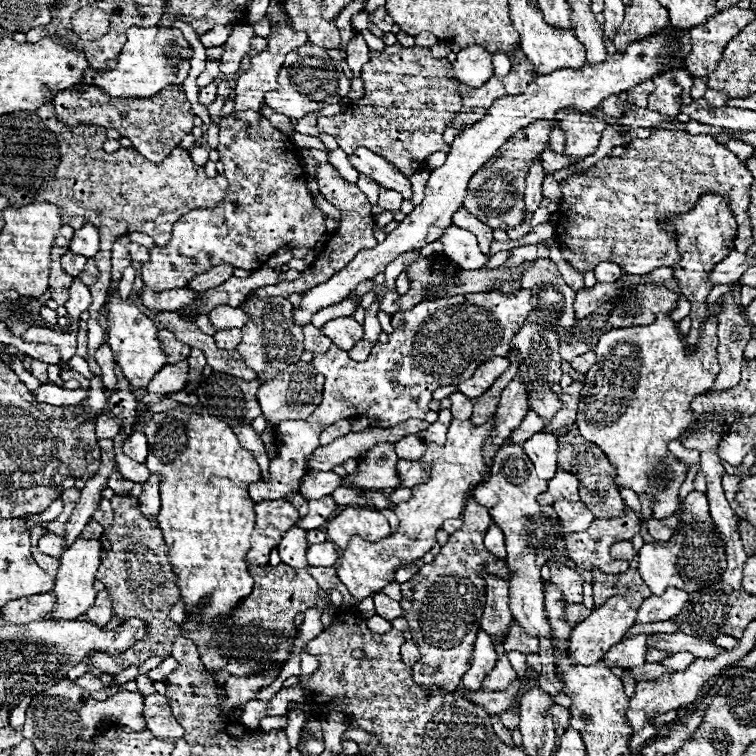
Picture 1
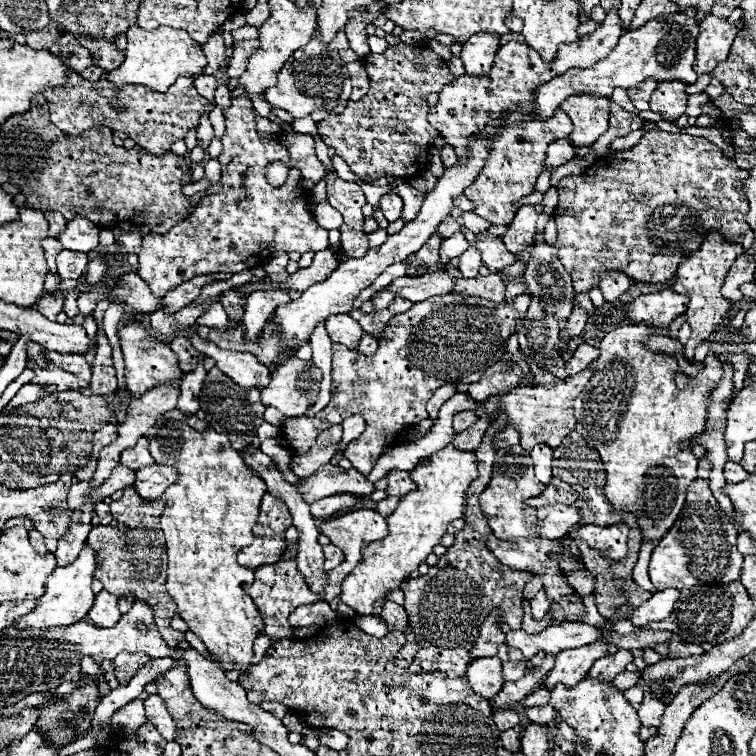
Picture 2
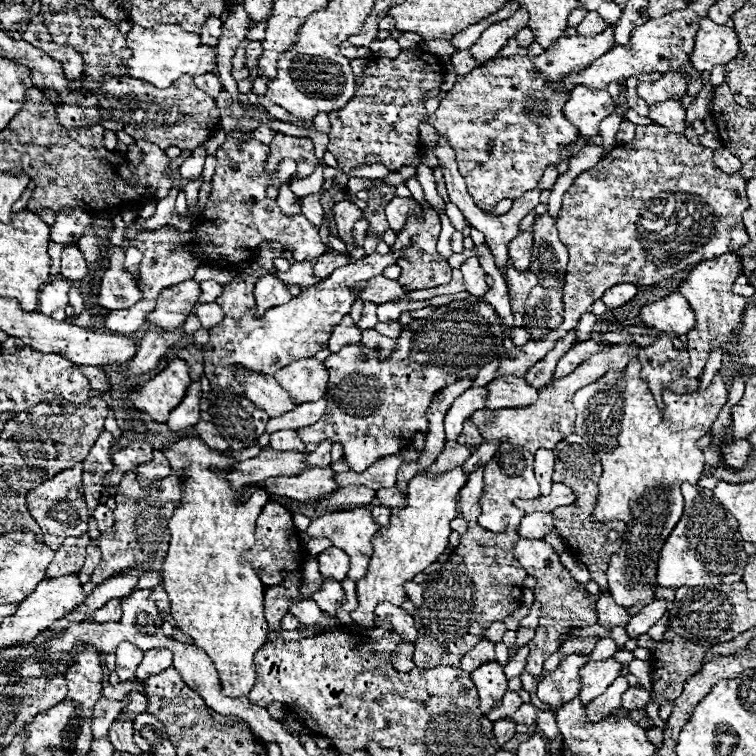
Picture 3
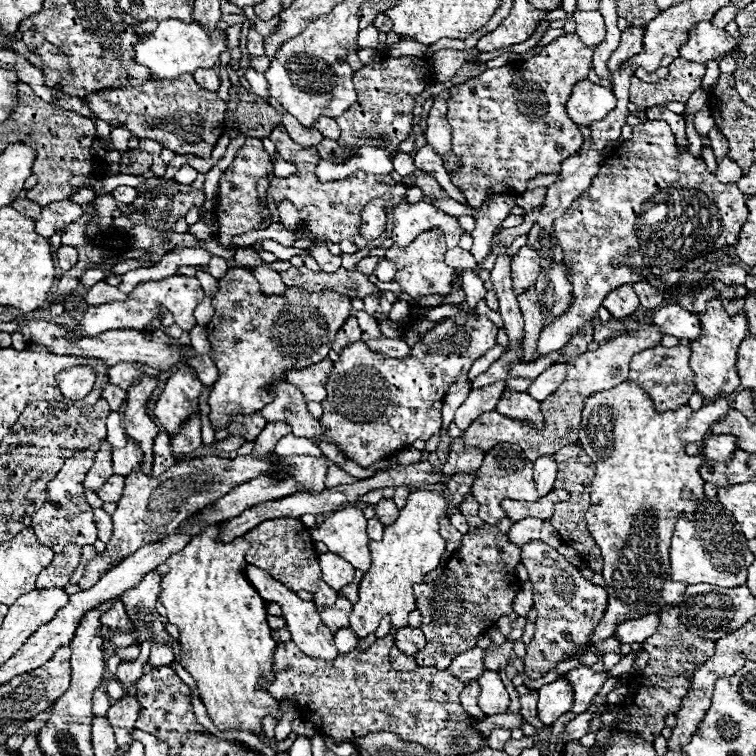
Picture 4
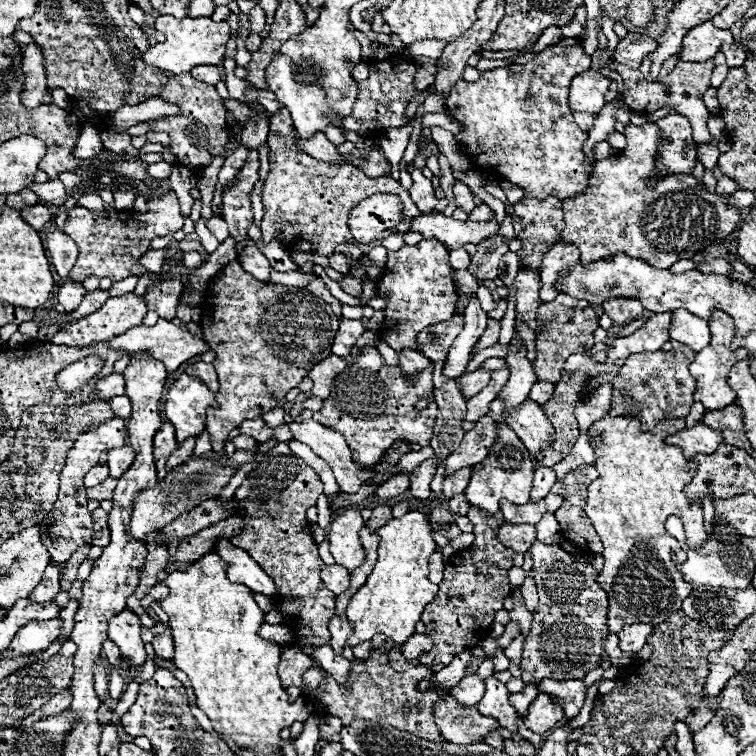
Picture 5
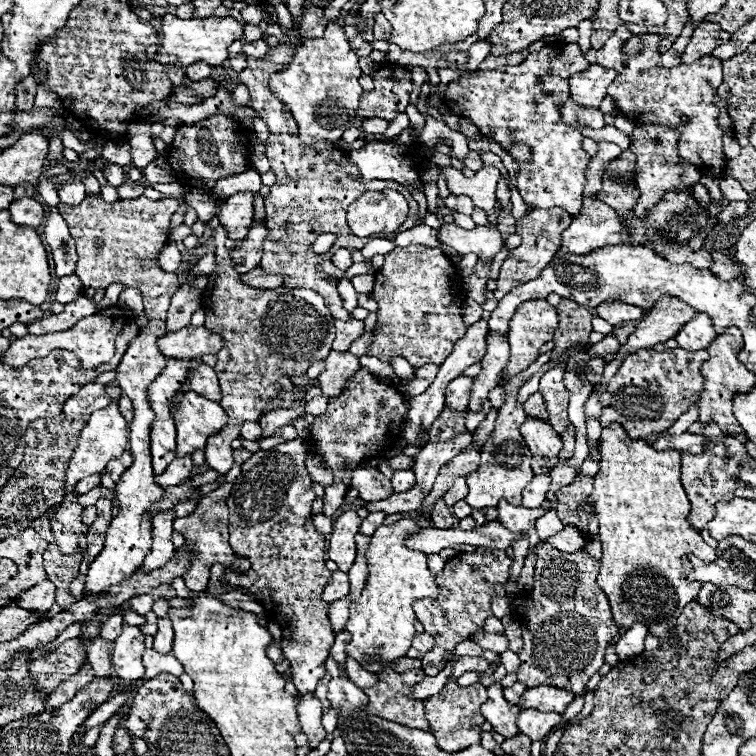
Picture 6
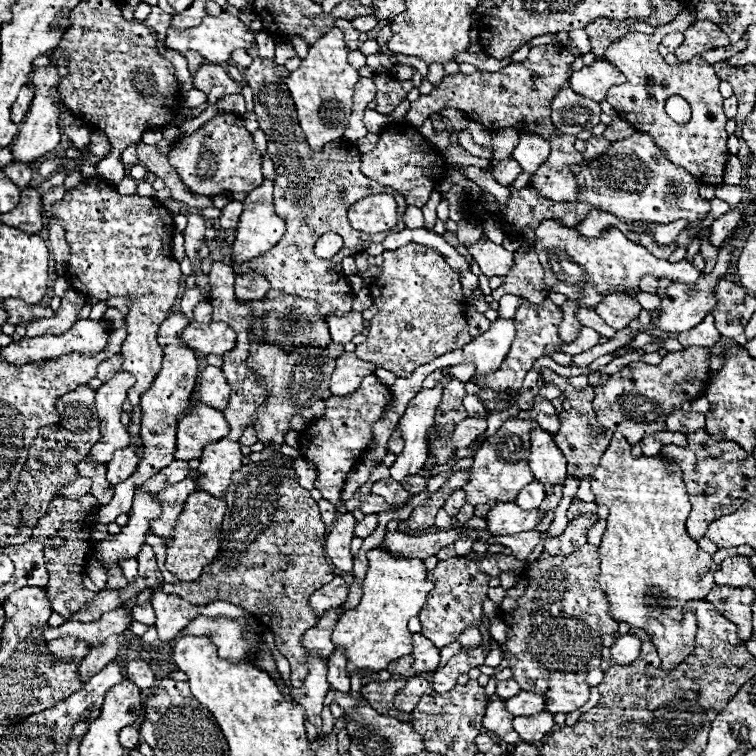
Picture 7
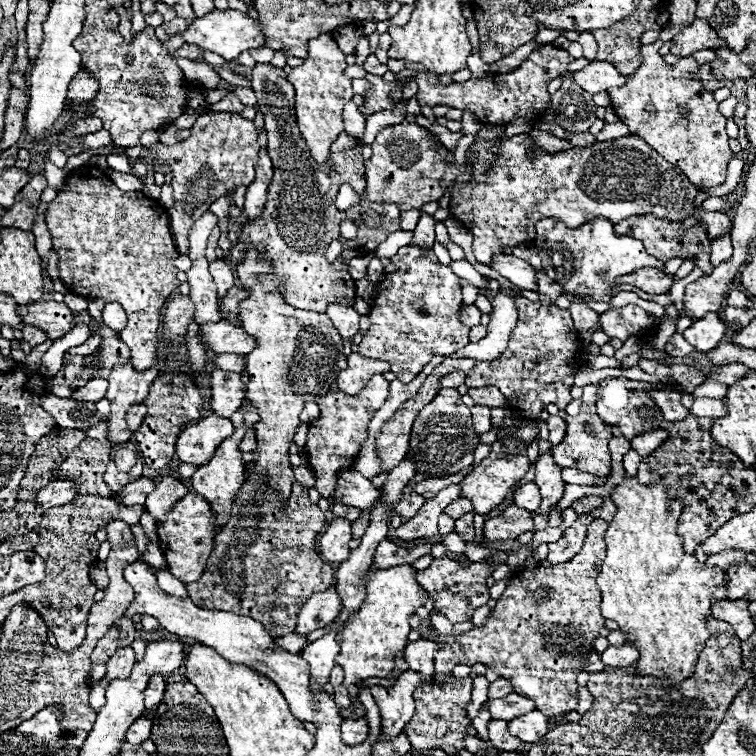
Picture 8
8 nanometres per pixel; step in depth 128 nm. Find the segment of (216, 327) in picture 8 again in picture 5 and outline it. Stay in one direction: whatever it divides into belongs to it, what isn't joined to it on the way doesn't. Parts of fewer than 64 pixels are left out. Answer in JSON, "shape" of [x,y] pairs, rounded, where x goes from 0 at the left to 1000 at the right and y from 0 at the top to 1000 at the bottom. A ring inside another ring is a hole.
{"shape":[[[214,421],[204,431],[180,431],[180,434],[172,434],[169,439],[164,439],[164,442],[153,444],[151,450],[146,450],[146,458],[153,460],[153,463],[167,466],[169,471],[183,468],[183,466],[196,466],[206,476],[217,479],[217,484],[220,484],[222,492],[235,489],[238,481],[243,481],[246,476],[251,476],[257,471],[270,468],[278,460],[265,444],[259,444],[259,442],[249,439],[246,434],[238,434],[238,431],[233,431],[233,429],[222,426],[222,423],[214,423]]]}

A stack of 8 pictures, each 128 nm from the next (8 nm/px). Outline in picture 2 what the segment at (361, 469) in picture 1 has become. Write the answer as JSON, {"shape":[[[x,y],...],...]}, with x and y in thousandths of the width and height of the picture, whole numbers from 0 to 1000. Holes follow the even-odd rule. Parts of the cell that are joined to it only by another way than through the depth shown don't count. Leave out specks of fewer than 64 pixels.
{"shape":[[[431,614],[429,619],[423,619],[418,630],[407,630],[407,635],[397,635],[392,646],[407,664],[426,661],[431,656],[442,656],[452,651],[476,653],[476,656],[487,656],[489,651],[495,651],[495,640],[484,638],[481,627],[471,624],[468,619],[455,622],[439,614]]]}

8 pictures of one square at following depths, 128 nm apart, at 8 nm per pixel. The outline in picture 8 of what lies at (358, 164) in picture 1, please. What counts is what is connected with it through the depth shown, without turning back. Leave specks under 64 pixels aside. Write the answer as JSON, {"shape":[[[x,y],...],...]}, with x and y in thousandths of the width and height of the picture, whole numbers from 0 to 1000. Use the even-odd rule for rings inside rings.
{"shape":[[[534,325],[516,341],[516,347],[526,352],[526,357],[511,362],[497,378],[497,397],[487,413],[489,434],[474,455],[474,466],[492,476],[516,479],[516,489],[524,500],[540,508],[556,495],[571,471],[593,471],[614,460],[622,452],[622,434],[606,423],[611,407],[606,365],[595,352],[582,349],[571,331]]]}

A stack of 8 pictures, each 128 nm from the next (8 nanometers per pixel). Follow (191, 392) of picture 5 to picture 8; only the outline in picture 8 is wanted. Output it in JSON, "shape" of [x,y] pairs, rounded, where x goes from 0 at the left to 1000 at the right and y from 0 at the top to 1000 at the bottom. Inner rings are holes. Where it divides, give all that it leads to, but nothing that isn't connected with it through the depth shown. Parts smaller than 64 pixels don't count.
{"shape":[[[278,548],[254,563],[246,563],[233,582],[233,601],[241,611],[270,616],[283,603],[294,582],[307,577],[310,561],[302,553]]]}

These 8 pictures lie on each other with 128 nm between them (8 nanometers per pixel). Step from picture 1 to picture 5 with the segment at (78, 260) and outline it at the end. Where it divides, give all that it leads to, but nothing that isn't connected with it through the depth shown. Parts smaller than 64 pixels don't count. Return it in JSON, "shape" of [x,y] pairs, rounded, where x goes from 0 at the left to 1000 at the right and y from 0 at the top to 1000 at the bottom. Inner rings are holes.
{"shape":[[[66,296],[61,302],[61,328],[69,339],[69,349],[79,368],[87,368],[93,357],[101,349],[103,328],[93,312],[87,312],[82,304],[74,302],[74,296]]]}

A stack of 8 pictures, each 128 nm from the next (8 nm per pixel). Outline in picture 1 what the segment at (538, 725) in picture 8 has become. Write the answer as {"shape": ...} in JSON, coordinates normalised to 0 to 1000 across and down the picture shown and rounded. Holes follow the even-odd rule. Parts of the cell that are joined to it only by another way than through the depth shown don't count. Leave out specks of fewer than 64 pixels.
{"shape":[[[828,783],[810,788],[810,794],[802,794],[796,804],[783,807],[783,812],[757,833],[751,849],[751,868],[757,868],[757,878],[788,878],[788,873],[796,873],[796,868],[823,847],[828,833],[839,828],[839,817],[849,794],[852,791],[847,788],[847,783]]]}

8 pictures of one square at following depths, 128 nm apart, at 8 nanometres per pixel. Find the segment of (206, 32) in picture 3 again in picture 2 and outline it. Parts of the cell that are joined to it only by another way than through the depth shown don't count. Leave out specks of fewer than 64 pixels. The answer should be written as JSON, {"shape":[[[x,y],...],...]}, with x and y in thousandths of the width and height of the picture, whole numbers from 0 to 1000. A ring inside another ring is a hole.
{"shape":[[[283,42],[275,48],[275,53],[267,58],[267,66],[275,77],[275,87],[270,90],[270,98],[288,98],[291,95],[291,87],[296,82],[296,69],[299,69],[299,61],[296,61],[296,50]]]}

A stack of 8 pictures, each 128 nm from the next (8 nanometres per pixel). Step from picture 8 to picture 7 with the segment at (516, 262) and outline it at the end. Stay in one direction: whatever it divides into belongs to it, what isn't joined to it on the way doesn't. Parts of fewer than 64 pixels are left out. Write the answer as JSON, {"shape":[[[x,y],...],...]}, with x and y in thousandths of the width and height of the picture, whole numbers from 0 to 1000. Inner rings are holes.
{"shape":[[[632,317],[619,331],[646,368],[669,365],[677,357],[680,333],[672,333],[648,317]]]}

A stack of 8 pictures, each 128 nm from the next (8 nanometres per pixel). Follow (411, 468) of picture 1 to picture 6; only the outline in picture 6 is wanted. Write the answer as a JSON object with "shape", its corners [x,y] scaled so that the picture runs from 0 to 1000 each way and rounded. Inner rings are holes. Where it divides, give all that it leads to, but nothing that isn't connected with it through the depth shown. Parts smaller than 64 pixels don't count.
{"shape":[[[489,677],[489,680],[479,688],[474,704],[481,706],[481,709],[492,709],[492,704],[497,704],[497,698],[508,690],[508,685],[511,685],[508,677]]]}

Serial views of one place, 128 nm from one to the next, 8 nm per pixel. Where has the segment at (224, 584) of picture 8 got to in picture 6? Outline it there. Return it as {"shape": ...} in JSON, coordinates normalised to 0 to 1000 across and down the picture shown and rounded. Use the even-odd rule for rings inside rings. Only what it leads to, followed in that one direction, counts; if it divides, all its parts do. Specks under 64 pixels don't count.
{"shape":[[[392,579],[378,587],[368,587],[357,595],[336,598],[331,608],[320,614],[317,630],[307,640],[307,651],[302,656],[304,672],[304,722],[312,728],[312,735],[331,741],[328,757],[312,757],[296,751],[296,767],[307,778],[323,778],[339,788],[339,794],[349,802],[354,820],[362,820],[373,831],[373,860],[386,881],[386,902],[392,905],[397,918],[407,918],[418,913],[421,899],[429,894],[429,873],[442,852],[442,836],[434,820],[434,799],[423,794],[429,775],[434,772],[437,754],[431,751],[431,712],[418,704],[413,690],[413,661],[418,653],[410,648],[410,630],[405,624],[405,598],[407,590],[399,579]],[[214,772],[214,775],[204,778],[196,788],[198,788],[201,796],[204,796],[204,794],[212,794],[212,791],[217,791],[217,794],[222,794],[222,791],[233,791],[233,783],[230,783],[230,778],[228,778],[225,772]]]}

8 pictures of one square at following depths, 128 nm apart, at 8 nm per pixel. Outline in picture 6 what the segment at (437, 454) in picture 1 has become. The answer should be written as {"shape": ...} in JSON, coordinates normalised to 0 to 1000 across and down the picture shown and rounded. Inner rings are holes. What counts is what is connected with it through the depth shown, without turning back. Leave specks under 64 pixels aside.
{"shape":[[[532,685],[519,696],[503,696],[492,706],[492,717],[484,728],[487,767],[481,772],[479,788],[463,799],[463,817],[455,828],[455,833],[460,833],[466,841],[466,847],[458,854],[458,865],[474,873],[479,881],[484,878],[481,870],[487,868],[495,870],[492,876],[519,876],[524,870],[537,868],[550,839],[550,812],[545,807],[545,796],[556,791],[579,788],[579,775],[566,754],[563,733],[548,730],[534,722],[534,712],[550,706],[553,701],[556,698],[548,688]]]}

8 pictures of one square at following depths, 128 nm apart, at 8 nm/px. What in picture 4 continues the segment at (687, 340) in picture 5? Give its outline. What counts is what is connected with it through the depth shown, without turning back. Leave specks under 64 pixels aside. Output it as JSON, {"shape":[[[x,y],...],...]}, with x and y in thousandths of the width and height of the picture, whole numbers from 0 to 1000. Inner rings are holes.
{"shape":[[[881,402],[873,410],[868,410],[862,429],[873,431],[878,442],[899,447],[899,450],[902,447],[905,450],[923,450],[926,444],[931,444],[923,418],[905,410],[897,402]]]}

